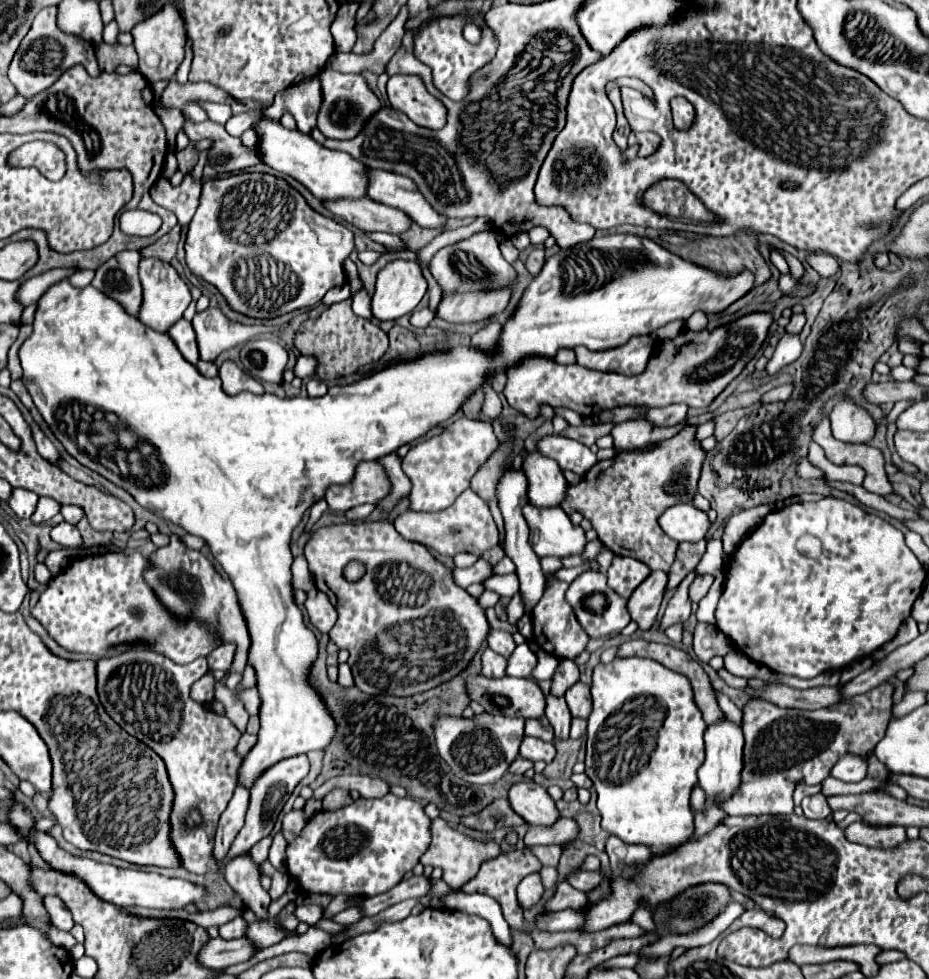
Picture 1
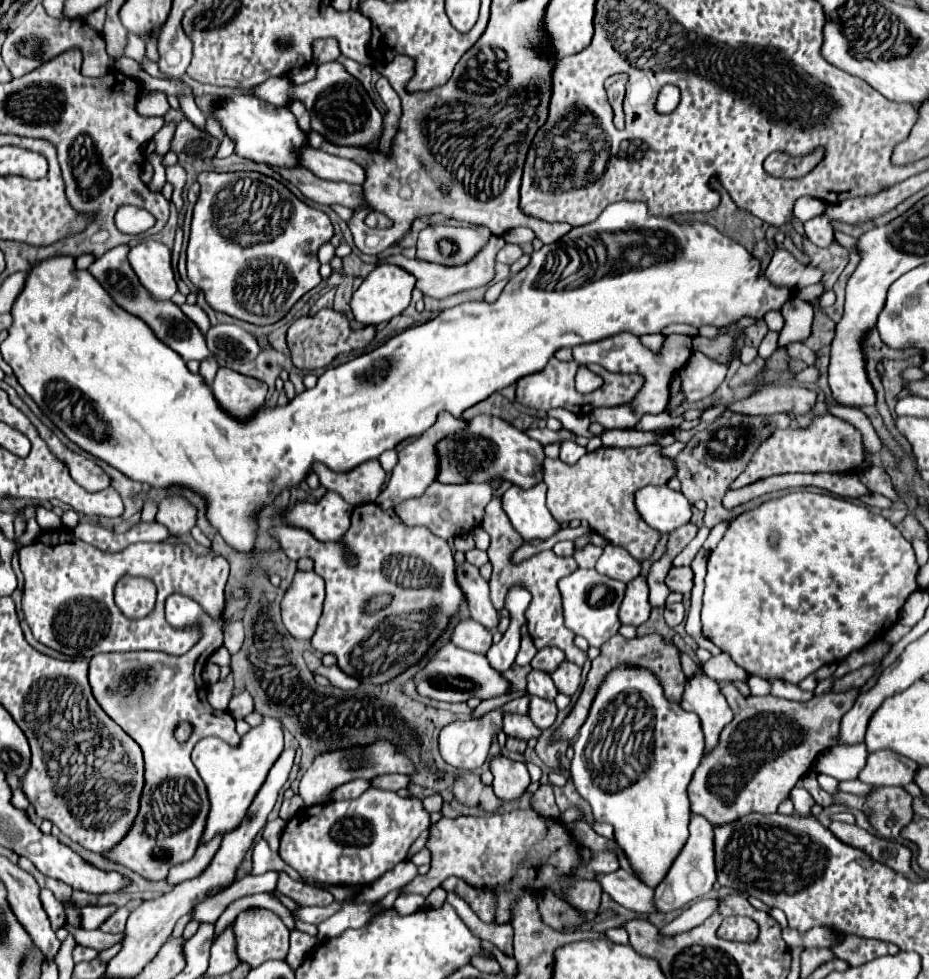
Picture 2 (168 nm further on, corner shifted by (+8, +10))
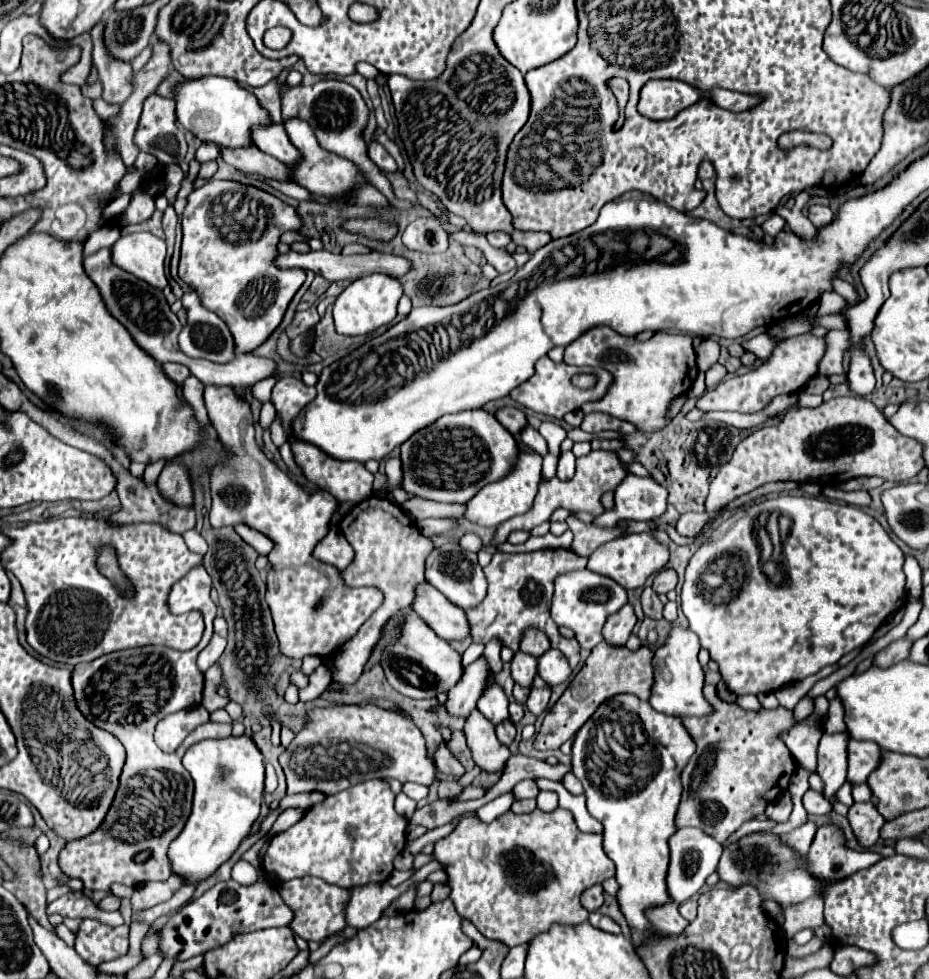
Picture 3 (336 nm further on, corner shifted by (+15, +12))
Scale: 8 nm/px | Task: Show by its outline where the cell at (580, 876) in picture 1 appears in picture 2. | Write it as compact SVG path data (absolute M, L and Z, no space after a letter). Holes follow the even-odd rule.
M615 870L611 874L597 874L595 882L599 882L601 888L621 906L635 912L655 912L651 902L653 888L639 882L639 878L635 878L633 874L627 874L625 870Z

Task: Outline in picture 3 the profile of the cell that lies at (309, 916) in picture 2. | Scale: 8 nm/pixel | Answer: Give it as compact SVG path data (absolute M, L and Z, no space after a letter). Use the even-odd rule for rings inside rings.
M234 880L218 882L214 888L204 892L200 898L188 902L168 918L168 922L160 930L158 952L162 952L164 958L188 960L212 948L228 944L228 940L232 940L232 936L236 934L290 926L290 922L292 922L290 908L284 904L278 890L272 888L270 884L256 882L252 886L242 886Z

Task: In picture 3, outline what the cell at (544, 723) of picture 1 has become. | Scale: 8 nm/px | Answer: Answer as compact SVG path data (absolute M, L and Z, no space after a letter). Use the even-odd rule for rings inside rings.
M544 686L544 688L540 688L540 690L532 690L532 692L530 692L530 698L528 698L528 702L526 702L528 710L530 710L534 716L542 714L544 708L546 708L546 704L548 704L548 700L550 700L550 694L552 694L552 688L550 688L550 686Z

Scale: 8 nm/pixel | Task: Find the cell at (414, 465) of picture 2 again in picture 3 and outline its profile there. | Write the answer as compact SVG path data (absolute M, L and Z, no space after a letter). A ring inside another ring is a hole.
M390 458L386 460L386 476L390 484L400 484L402 482L402 462L400 458Z

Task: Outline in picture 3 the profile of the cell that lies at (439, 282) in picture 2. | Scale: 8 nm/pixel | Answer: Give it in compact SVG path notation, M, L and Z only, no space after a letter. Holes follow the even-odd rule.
M318 250L318 252L306 252L306 254L300 254L300 252L286 252L286 254L278 254L276 256L276 266L278 268L300 268L300 270L312 270L316 274L320 274L322 278L330 280L330 282L336 282L336 280L350 280L350 278L362 278L362 276L368 276L368 274L374 274L374 272L380 272L380 274L388 274L388 276L402 276L408 272L410 264L408 260L400 258L400 256L392 256L392 254L378 254L378 252L370 252L370 254L358 254L358 256L342 256L342 254L332 254L332 252L326 252L326 250Z

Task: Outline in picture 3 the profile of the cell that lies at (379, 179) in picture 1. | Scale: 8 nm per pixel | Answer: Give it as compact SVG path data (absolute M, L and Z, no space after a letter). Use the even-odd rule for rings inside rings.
M256 124L256 128L252 128L252 144L284 164L294 164L300 158L300 152L292 146L284 130L284 124Z

